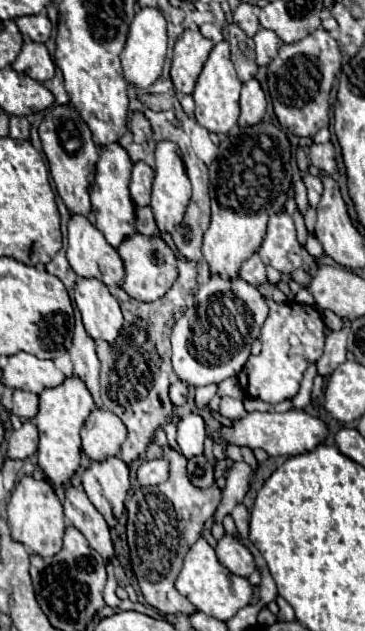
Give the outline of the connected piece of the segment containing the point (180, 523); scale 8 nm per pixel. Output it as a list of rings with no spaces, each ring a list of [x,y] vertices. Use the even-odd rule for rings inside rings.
[[[164,447],[164,457],[170,461],[168,481],[156,487],[136,487],[134,495],[126,503],[126,535],[132,569],[148,605],[164,615],[194,615],[196,607],[178,593],[178,589],[174,587],[174,579],[178,577],[178,571],[182,571],[186,551],[190,551],[190,547],[202,535],[206,519],[212,517],[218,509],[218,503],[222,501],[222,491],[216,485],[208,489],[194,487],[194,483],[190,483],[190,477],[186,475],[188,459],[182,453]]]

